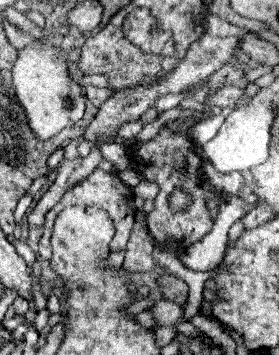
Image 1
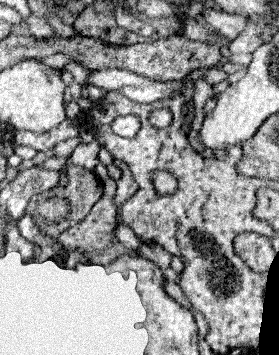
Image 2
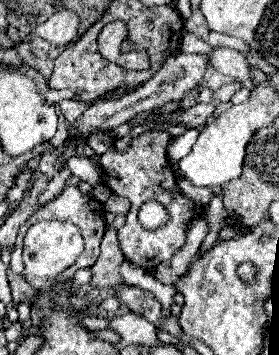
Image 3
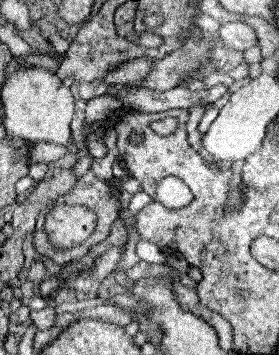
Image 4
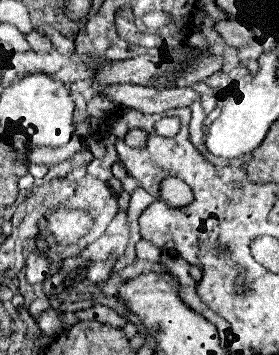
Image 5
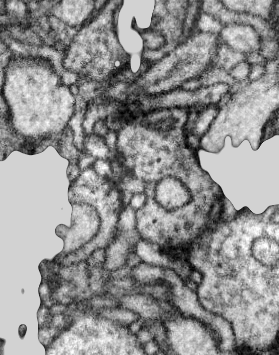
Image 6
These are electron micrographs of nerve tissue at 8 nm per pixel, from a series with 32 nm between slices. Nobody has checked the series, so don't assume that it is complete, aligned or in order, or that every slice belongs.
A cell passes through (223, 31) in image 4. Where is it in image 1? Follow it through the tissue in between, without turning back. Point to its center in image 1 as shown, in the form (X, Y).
(265, 53)

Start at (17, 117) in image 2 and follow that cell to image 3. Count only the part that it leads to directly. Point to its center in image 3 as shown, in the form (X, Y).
(24, 118)

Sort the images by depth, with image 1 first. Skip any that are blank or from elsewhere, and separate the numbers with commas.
1, 3, 6, 4, 5, 2

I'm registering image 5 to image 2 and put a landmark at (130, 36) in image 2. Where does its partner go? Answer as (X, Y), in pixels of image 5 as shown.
(135, 48)

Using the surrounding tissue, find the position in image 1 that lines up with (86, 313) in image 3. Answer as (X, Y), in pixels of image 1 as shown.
(117, 299)

